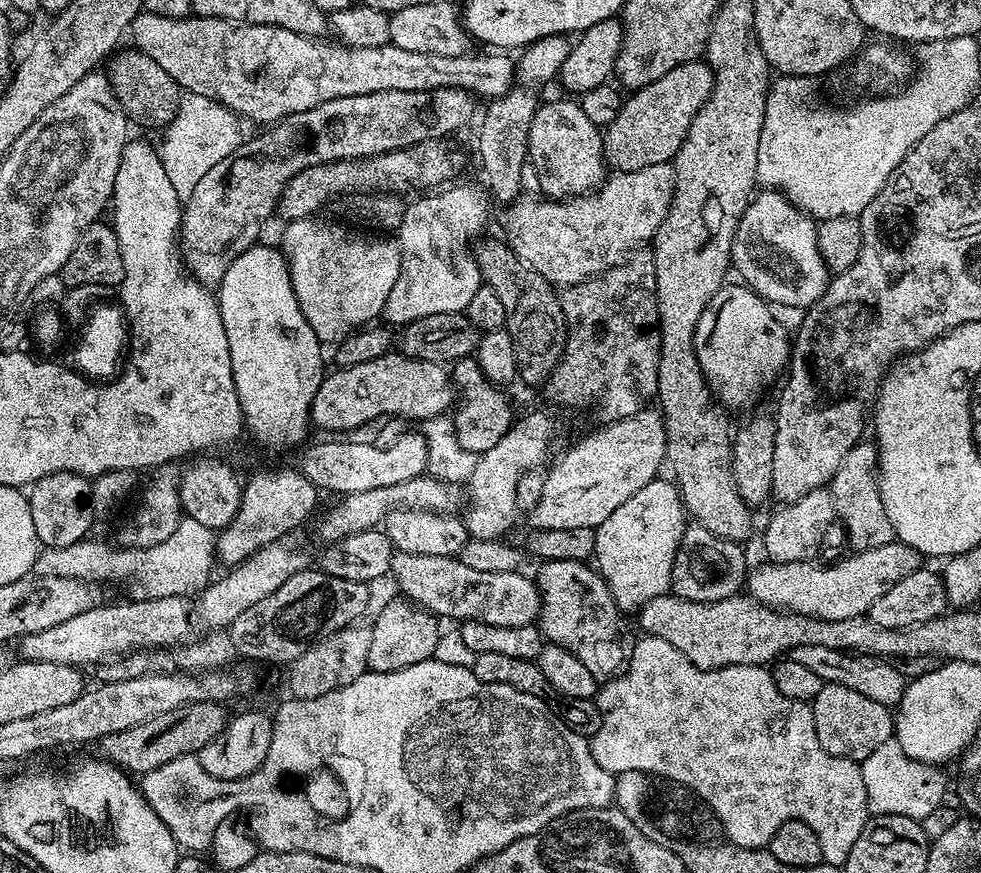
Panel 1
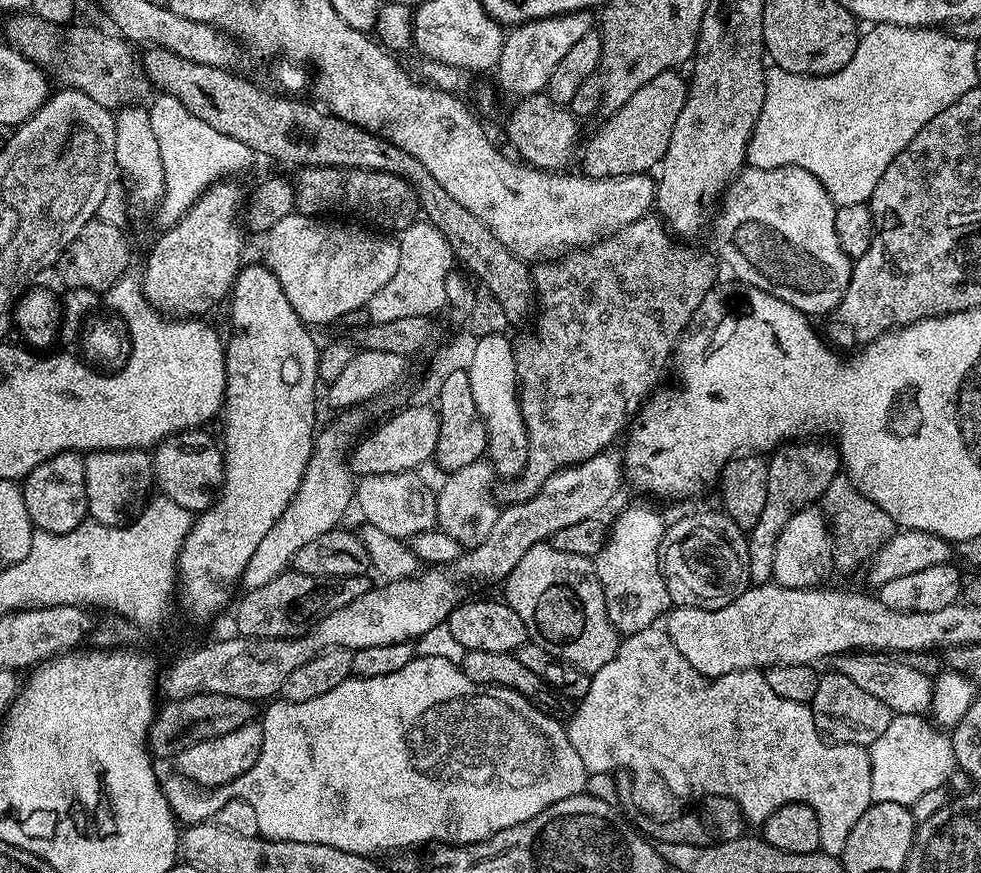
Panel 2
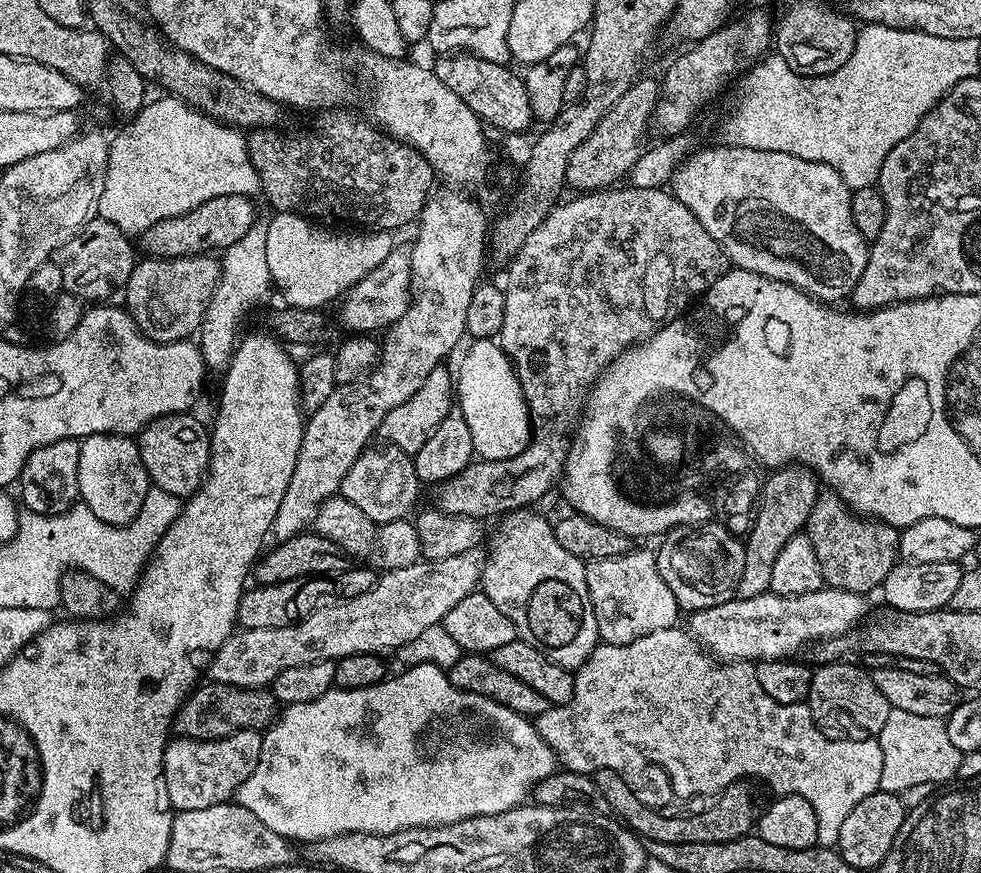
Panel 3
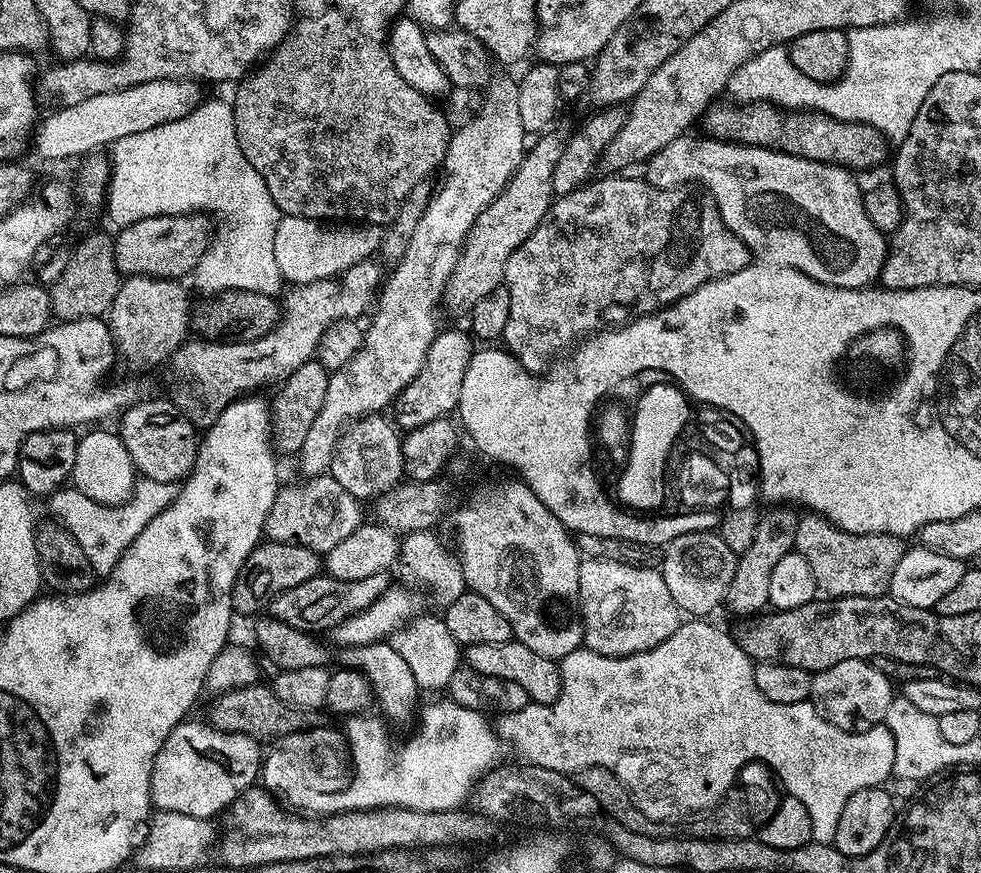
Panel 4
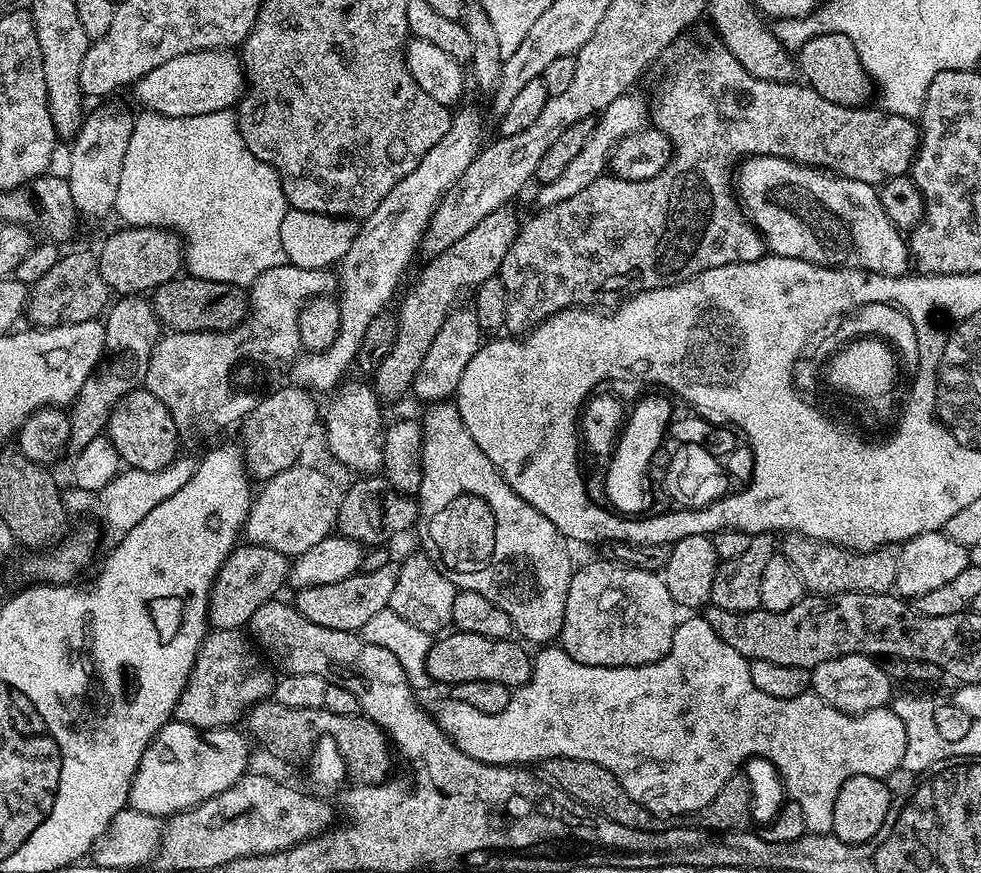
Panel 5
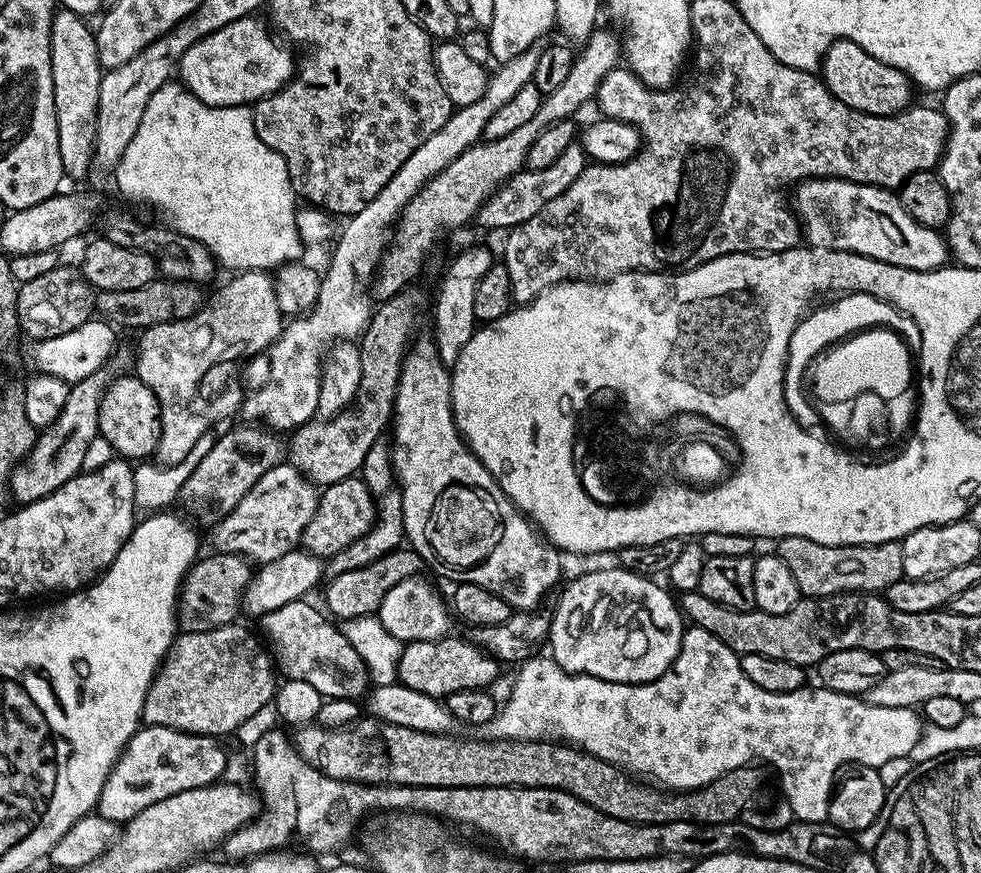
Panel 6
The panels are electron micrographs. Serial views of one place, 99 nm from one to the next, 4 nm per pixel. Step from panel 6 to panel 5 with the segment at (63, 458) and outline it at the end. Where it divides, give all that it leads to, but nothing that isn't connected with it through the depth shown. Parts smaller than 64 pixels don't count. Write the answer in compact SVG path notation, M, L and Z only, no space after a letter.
M143 295L120 296L117 301L117 304L115 301L107 309L108 321L102 324L106 358L101 359L96 371L90 374L90 378L86 378L70 412L72 425L68 443L71 451L76 454L107 429L112 407L126 398L126 394L137 391L143 385L146 370L150 370L154 346L162 335L162 325L156 317L156 311L152 309L151 299Z

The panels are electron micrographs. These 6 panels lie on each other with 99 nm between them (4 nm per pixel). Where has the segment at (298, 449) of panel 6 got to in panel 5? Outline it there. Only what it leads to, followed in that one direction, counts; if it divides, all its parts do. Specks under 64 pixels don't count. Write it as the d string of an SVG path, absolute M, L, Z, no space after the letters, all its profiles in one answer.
M505 206L494 210L494 214L486 214L470 234L458 238L454 246L446 246L442 254L431 257L428 266L417 280L416 285L404 296L400 304L400 313L394 316L394 335L392 343L387 345L384 357L380 360L380 369L376 372L374 391L381 401L400 400L409 395L414 378L422 366L422 358L426 358L426 350L430 350L430 342L434 342L442 322L457 307L460 291L463 288L475 290L486 278L497 275L502 266L502 258L506 258L506 250L520 233L521 217L516 217L515 207Z

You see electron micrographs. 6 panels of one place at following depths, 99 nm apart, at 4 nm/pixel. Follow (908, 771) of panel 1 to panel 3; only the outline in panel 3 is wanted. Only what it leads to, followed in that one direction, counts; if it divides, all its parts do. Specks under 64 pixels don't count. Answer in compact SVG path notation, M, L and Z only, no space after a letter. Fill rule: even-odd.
M894 708L886 718L886 726L882 726L878 739L882 746L881 792L905 792L922 778L933 786L944 786L951 781L948 779L956 776L962 753L954 742L950 742L948 725L944 720L922 718L918 714L909 714L907 710ZM908 752L914 759L920 760L920 764L914 765L909 772Z

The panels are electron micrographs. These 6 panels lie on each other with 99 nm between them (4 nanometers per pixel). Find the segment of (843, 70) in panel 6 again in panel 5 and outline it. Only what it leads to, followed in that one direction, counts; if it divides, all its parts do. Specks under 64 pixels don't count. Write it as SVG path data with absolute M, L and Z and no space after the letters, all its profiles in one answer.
M823 32L810 38L798 50L798 72L803 83L822 94L826 102L834 102L838 106L859 108L867 105L874 96L874 81L869 76L858 58L858 50L854 50L854 42L846 38L846 34Z

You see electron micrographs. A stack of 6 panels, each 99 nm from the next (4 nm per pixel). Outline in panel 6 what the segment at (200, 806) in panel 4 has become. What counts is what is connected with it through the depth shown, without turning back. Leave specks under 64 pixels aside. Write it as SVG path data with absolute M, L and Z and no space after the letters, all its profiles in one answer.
M157 724L137 728L108 775L100 795L99 815L107 820L127 822L142 814L146 806L170 798L170 794L217 783L223 777L229 758L220 744L223 743L215 736L179 732Z

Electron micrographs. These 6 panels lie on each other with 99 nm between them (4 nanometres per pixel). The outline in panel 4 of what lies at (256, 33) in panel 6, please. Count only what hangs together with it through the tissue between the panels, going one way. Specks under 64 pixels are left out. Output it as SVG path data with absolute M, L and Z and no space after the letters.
M177 78L174 80L155 80L154 82L142 82L138 86L130 86L129 88L123 88L122 90L114 90L110 94L97 94L94 98L86 98L86 102L78 102L78 106L66 106L65 108L57 107L56 112L52 112L48 117L39 121L38 127L34 132L34 146L36 142L36 152L44 160L64 160L67 156L76 156L75 158L83 158L95 150L104 150L109 146L117 144L122 138L126 138L130 134L138 134L142 130L148 130L158 124L165 124L170 120L177 120L178 118L185 116L187 112L193 112L196 109L197 104L201 103L202 95L200 96L201 85L192 78Z

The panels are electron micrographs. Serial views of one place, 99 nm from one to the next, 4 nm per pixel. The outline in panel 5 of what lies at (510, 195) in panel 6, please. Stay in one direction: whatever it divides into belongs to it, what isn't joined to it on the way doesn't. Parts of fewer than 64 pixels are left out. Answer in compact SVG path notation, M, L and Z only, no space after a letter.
M636 95L619 96L614 98L614 102L610 102L610 106L606 106L606 110L600 113L598 119L593 123L592 133L586 146L582 146L582 150L578 150L578 154L570 162L570 166L566 166L566 170L562 170L561 176L554 178L554 182L540 184L537 187L535 205L537 209L549 208L558 202L566 202L566 198L574 198L574 194L586 190L586 186L590 186L599 176L605 175L612 158L612 152L618 146L618 142L622 142L624 136L640 131L649 123L649 101L647 99L644 101L642 97Z

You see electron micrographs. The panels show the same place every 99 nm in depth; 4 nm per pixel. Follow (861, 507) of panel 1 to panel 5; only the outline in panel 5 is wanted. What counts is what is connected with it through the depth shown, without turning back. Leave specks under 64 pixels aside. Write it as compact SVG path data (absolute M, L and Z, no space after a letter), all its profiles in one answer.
M789 532L782 540L782 554L798 570L805 589L817 596L833 596L847 592L886 592L891 593L898 578L898 558L900 549L896 546L873 548L870 552L856 552L852 548L843 548L841 544L827 544L824 540L815 540L800 532Z

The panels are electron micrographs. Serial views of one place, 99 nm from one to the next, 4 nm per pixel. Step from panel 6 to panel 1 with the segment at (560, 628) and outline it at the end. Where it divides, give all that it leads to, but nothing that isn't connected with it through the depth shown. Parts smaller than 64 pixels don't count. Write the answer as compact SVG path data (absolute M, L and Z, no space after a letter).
M663 478L642 486L638 494L626 498L606 522L596 527L594 567L606 582L621 612L639 613L646 602L669 595L674 558L685 527L686 509L680 498L680 489L671 479Z

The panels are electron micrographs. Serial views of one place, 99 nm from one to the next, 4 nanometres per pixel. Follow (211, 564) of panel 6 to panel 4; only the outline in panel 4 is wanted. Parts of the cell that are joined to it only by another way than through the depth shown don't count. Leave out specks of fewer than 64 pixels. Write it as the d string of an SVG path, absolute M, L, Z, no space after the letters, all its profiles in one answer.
M268 540L257 544L256 549L246 558L242 570L236 579L236 585L232 591L232 606L237 613L244 616L255 617L259 608L267 609L272 599L294 586L302 586L302 582L310 582L310 578L321 575L322 556L313 548L287 544L286 542L274 542Z

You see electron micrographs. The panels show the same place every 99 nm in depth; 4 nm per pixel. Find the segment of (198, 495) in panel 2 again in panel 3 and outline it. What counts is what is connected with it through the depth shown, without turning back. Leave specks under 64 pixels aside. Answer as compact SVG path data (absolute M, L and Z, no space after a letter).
M188 412L157 416L138 433L138 443L142 463L155 487L181 498L187 498L198 491L204 475L208 472L208 459L212 449L207 423L199 424Z

